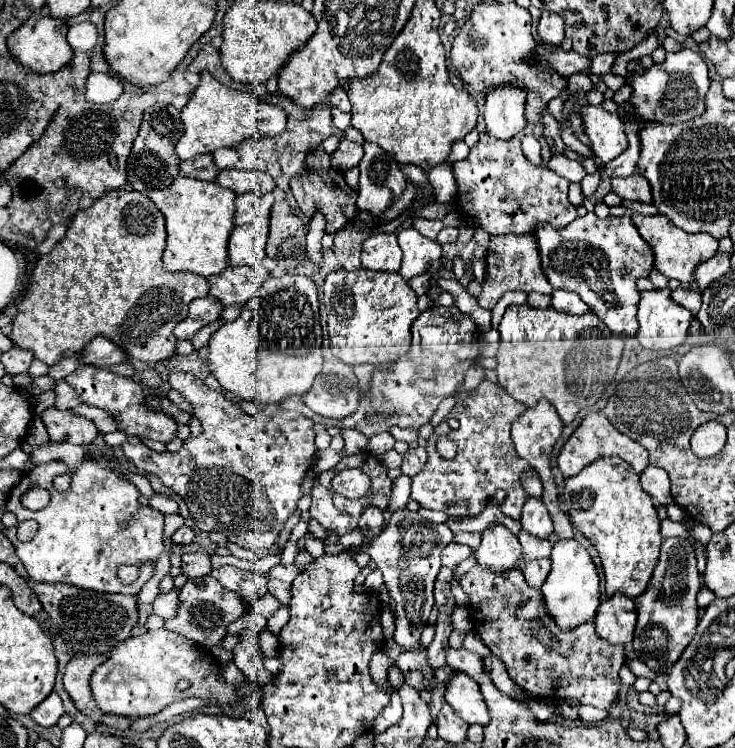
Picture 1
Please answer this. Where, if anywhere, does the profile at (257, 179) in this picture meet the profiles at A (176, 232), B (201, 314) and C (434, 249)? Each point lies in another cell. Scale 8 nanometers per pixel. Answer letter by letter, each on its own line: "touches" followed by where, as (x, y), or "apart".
A: touches (225, 187)
B: apart
C: apart

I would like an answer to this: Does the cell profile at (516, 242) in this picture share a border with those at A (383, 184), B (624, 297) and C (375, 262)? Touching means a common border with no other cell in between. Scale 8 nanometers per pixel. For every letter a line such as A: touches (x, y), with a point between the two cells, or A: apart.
A: apart
B: touches (540, 262)
C: apart

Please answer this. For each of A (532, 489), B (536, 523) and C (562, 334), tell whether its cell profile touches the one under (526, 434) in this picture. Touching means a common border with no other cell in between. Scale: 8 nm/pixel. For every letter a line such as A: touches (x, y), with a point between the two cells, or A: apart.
A: touches (540, 481)
B: touches (548, 513)
C: touches (553, 408)

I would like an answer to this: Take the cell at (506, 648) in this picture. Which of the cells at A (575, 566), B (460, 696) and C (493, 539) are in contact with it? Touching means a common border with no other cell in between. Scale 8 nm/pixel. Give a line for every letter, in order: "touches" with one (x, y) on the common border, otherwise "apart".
A: touches (553, 617)
B: apart
C: touches (494, 570)

